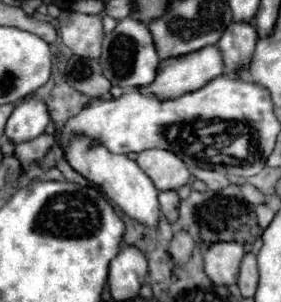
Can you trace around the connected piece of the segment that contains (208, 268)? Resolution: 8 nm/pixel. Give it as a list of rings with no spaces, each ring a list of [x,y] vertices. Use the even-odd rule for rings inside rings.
[[[213,243],[207,247],[203,259],[205,259],[205,273],[211,277],[215,285],[233,285],[237,283],[239,275],[239,263],[245,255],[245,249],[241,243]]]

